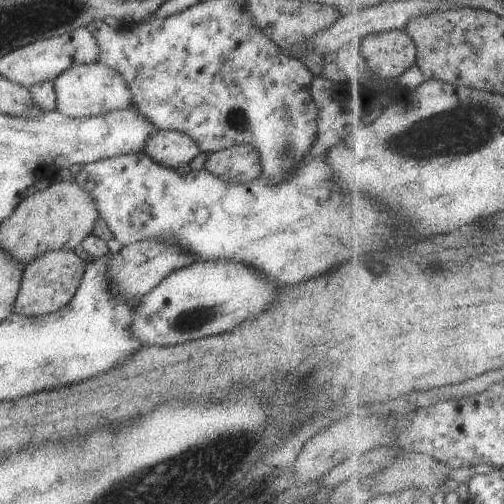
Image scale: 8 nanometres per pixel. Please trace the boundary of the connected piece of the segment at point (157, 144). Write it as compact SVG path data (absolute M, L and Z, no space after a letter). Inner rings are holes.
M158 129L148 136L143 152L160 165L186 169L201 151L190 136Z

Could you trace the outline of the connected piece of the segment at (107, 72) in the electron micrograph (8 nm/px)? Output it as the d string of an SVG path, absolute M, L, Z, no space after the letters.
M99 63L72 65L54 78L57 110L66 117L89 118L131 107L133 99L126 82L116 70Z

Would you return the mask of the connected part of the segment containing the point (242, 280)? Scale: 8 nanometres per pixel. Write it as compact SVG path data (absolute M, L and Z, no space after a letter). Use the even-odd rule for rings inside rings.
M194 261L190 266L172 272L157 288L149 291L135 304L131 330L136 341L155 346L178 345L232 331L244 320L254 319L262 310L269 308L277 299L277 290L282 286L270 283L255 269L233 261Z

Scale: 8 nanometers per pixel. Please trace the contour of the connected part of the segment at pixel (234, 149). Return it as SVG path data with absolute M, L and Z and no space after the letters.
M250 144L235 145L207 154L204 169L228 182L246 183L261 176L261 157Z

